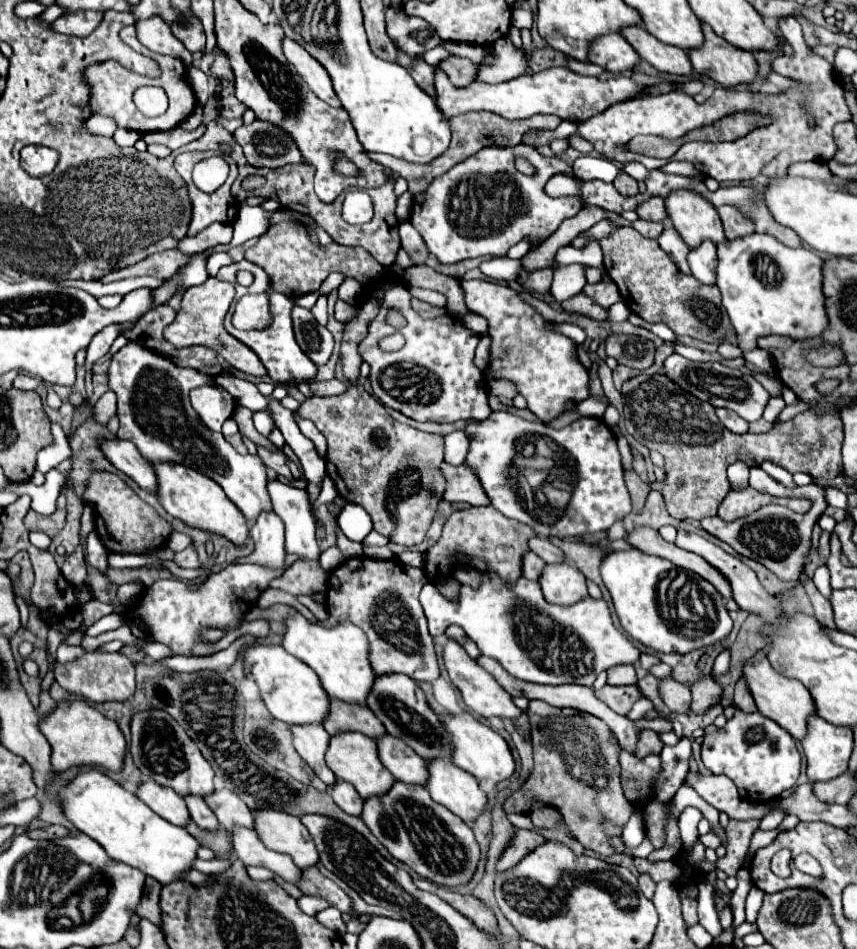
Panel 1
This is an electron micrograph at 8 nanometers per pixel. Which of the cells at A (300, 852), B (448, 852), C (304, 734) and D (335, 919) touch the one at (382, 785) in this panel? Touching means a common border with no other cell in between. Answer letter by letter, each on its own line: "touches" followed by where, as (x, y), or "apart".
A: apart
B: touches (384, 794)
C: touches (327, 763)
D: apart

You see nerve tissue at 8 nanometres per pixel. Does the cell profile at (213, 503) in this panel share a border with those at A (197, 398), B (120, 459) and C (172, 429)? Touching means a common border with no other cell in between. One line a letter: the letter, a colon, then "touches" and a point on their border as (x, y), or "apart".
A: apart
B: touches (156, 478)
C: touches (209, 478)

